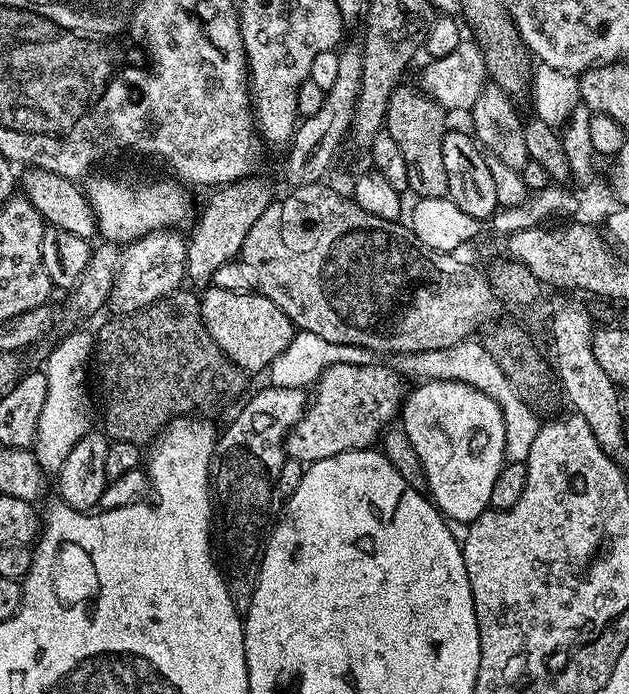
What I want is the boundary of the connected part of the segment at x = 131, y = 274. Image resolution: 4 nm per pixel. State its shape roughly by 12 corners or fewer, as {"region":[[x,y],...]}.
{"region":[[152,232],[123,253],[110,299],[137,312],[185,283],[188,246]]}

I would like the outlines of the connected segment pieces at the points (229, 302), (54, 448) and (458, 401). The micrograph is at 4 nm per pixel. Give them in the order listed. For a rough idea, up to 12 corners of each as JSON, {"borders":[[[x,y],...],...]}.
{"borders":[[[205,287],[210,338],[248,374],[290,345],[292,319],[256,290]],[[76,331],[43,369],[47,398],[32,449],[58,474],[93,427],[86,374],[95,339]],[[425,380],[402,429],[430,499],[467,526],[489,511],[506,423],[466,382]]]}

